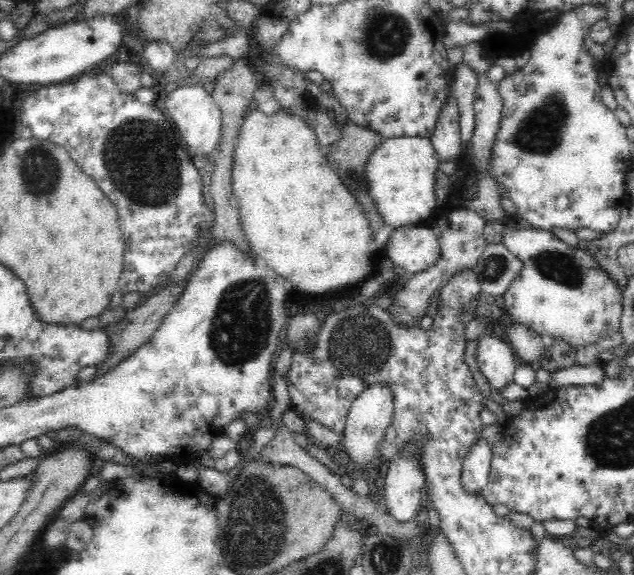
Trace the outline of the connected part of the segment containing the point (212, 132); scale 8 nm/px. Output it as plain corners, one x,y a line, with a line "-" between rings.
203,84
178,86
170,90
166,98
166,107
169,114
173,116
173,122
177,124
181,136
187,140
187,146
195,154
207,154
215,152
216,146
220,142
221,134
221,111
215,104
212,96
203,89

